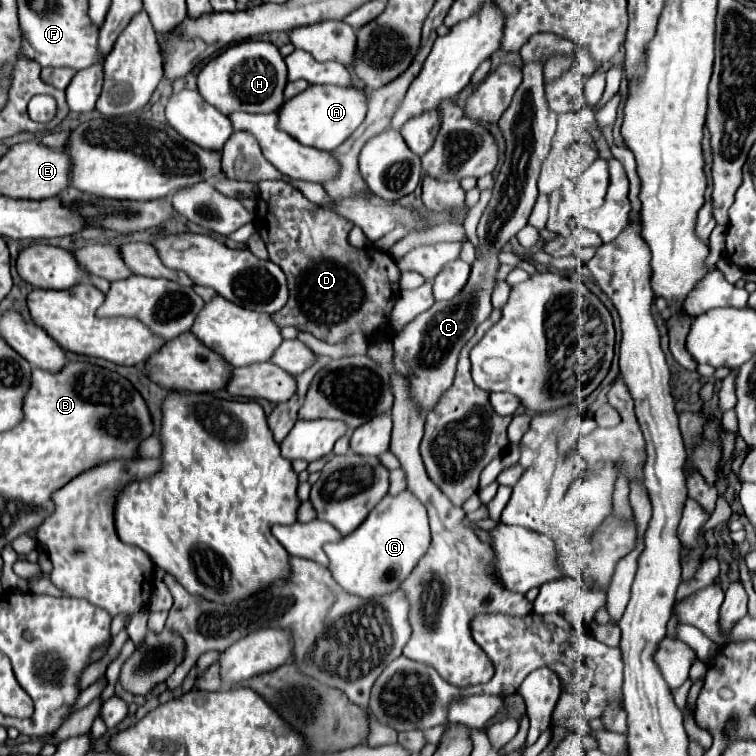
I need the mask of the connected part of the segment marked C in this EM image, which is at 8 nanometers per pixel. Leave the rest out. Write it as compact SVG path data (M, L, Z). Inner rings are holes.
M542 62L524 64L524 82L518 86L512 104L502 114L498 126L506 140L504 164L500 166L498 178L492 188L492 198L478 222L478 256L472 264L470 278L466 286L448 302L434 302L434 306L420 316L416 316L404 330L394 338L394 360L392 366L396 372L404 372L412 380L412 396L424 404L424 412L432 410L432 404L450 388L452 376L456 372L456 356L472 336L478 324L482 324L492 312L492 290L496 284L496 274L500 268L498 254L504 246L526 226L532 206L538 196L538 176L540 164L544 160L546 134L548 134L548 104L544 94L544 76Z

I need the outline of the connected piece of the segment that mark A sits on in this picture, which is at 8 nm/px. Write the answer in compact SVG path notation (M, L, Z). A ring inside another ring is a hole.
M310 84L304 92L286 100L278 110L278 130L288 132L294 140L304 146L314 146L320 150L338 148L364 120L368 110L366 96L352 88L340 86L316 86Z

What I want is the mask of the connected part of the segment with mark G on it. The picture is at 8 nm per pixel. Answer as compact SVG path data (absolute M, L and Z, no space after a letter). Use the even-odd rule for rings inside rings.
M402 490L396 496L386 494L376 508L370 510L368 518L360 524L360 528L356 528L356 532L344 536L340 542L326 544L324 552L330 558L328 568L342 590L372 598L398 590L402 580L426 554L430 540L432 536L424 504L410 490Z

